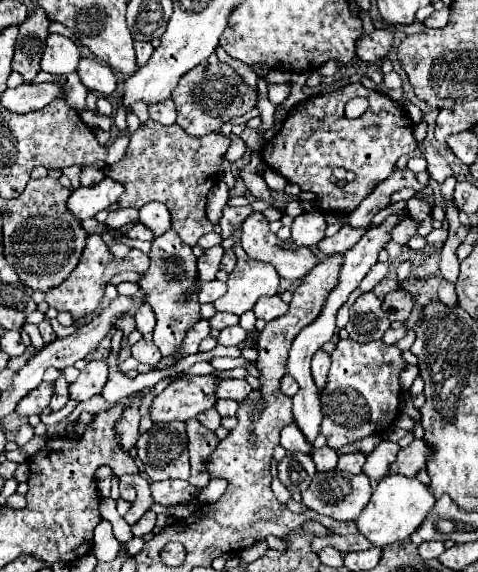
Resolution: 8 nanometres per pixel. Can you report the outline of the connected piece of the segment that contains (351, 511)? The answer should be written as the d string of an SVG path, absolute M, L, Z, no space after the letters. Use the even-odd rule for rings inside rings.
M332 469L330 473L314 475L314 481L308 485L306 491L302 491L302 503L308 509L320 515L332 517L336 521L356 521L356 517L362 513L362 509L370 501L370 495L372 495L372 485L364 473L352 475L352 473L342 473L340 469Z

